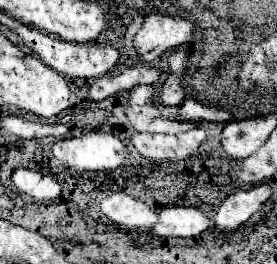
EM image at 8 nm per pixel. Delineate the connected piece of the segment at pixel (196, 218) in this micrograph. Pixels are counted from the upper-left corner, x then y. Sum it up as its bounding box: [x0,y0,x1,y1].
[152,207,212,237]

